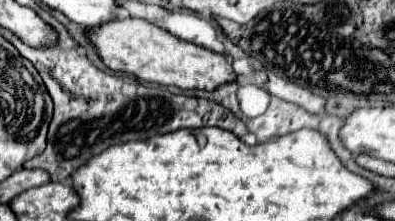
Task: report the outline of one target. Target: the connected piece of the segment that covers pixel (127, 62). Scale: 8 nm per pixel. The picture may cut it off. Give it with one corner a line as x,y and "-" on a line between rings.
126,18
114,20
90,32
90,40
98,48
100,58
110,70
128,72
142,82
162,84
162,86
178,86
182,90
206,90
212,92
220,84
236,80
236,72
226,54
212,52
198,44
186,42
170,34
168,30
142,20
142,18

